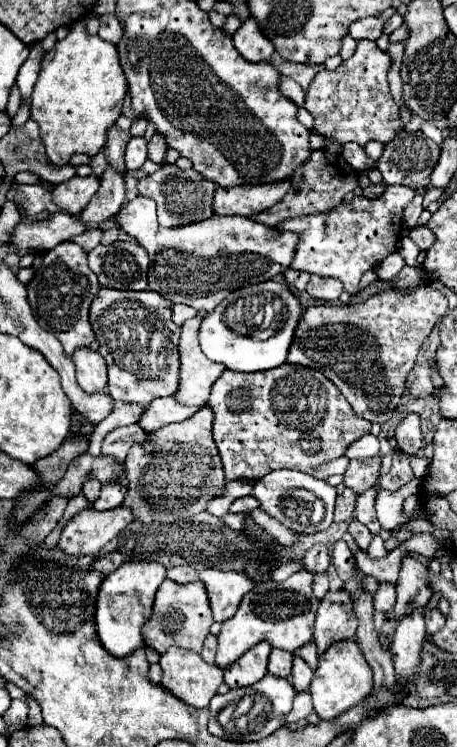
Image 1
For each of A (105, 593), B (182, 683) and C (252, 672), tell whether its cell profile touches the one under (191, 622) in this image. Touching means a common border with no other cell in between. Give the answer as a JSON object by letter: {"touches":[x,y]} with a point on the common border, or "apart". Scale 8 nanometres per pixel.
{"A":{"touches":[151,612]},"B":{"touches":[181,648]},"C":"apart"}

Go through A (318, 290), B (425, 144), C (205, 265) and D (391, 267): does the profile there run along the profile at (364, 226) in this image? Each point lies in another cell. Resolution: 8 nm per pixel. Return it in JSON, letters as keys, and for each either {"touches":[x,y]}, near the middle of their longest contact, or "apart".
{"A":{"touches":[330,277]},"B":{"touches":[402,185]},"C":{"touches":[298,242]},"D":{"touches":[389,253]}}

